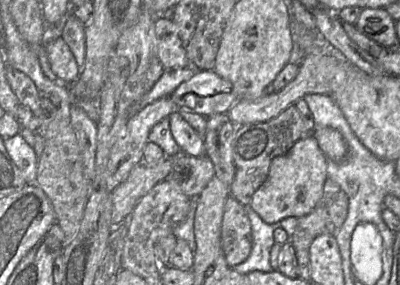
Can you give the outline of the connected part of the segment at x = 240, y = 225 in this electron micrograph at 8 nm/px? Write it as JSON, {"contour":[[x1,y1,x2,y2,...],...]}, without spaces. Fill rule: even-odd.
{"contour":[[232,196,225,202,221,245,230,268,244,262,252,249,252,231,246,207]]}

